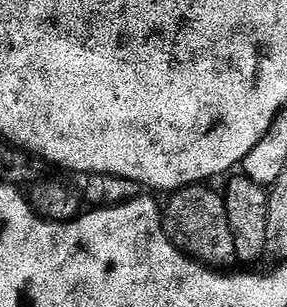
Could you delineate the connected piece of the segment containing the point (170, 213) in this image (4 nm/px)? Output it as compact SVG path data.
M207 184L191 185L177 189L167 198L162 209L162 233L168 244L178 252L197 261L205 269L228 271L237 264L234 235L230 233L230 224L226 215L226 203L219 192L208 189Z

